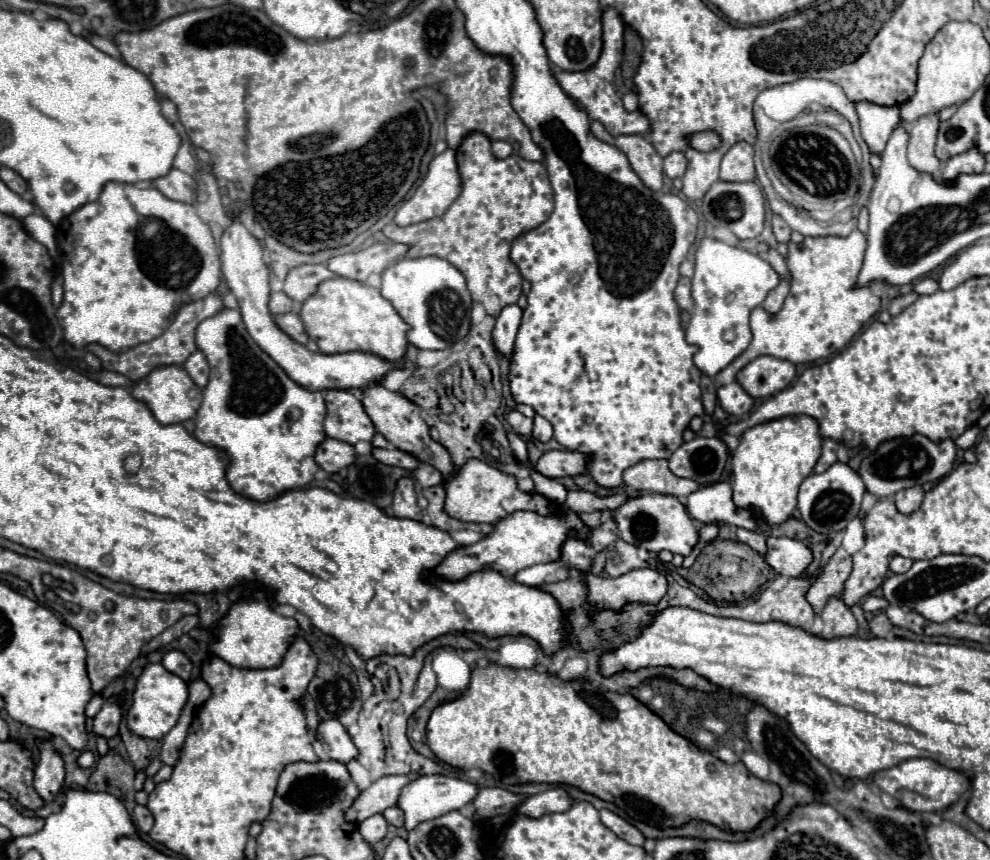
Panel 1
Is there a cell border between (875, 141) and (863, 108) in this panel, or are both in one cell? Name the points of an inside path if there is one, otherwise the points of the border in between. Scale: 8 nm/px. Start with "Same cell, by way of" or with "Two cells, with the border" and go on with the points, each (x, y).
Same cell, by way of (872, 125)

